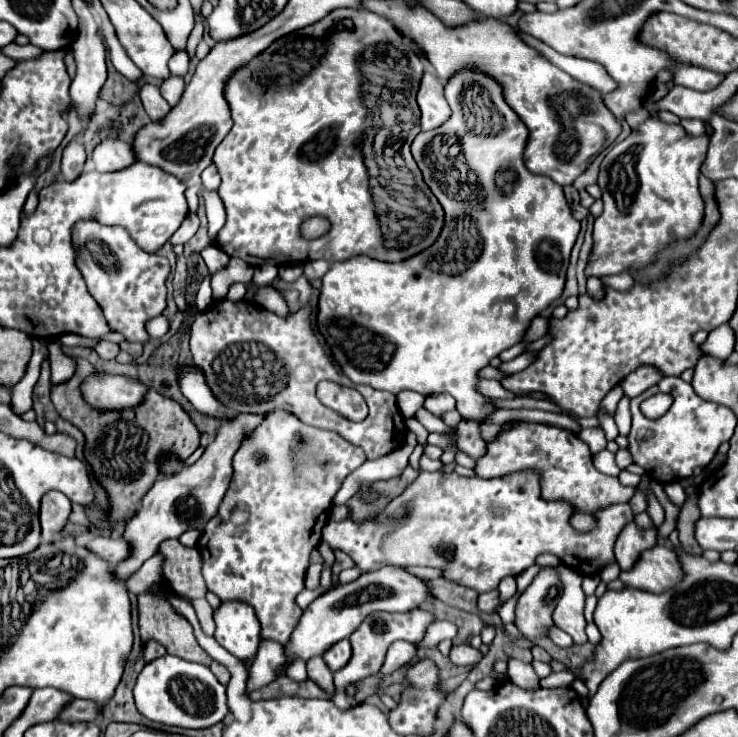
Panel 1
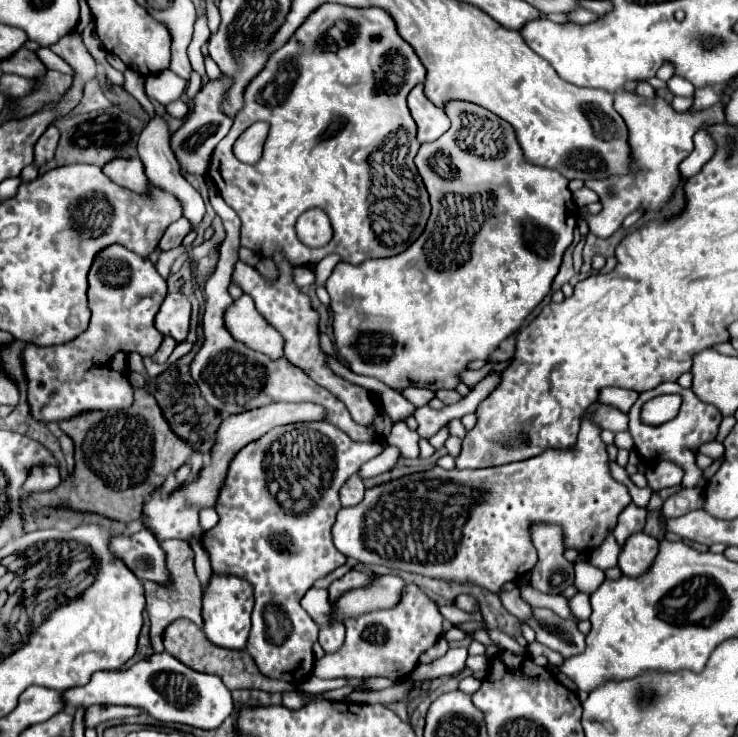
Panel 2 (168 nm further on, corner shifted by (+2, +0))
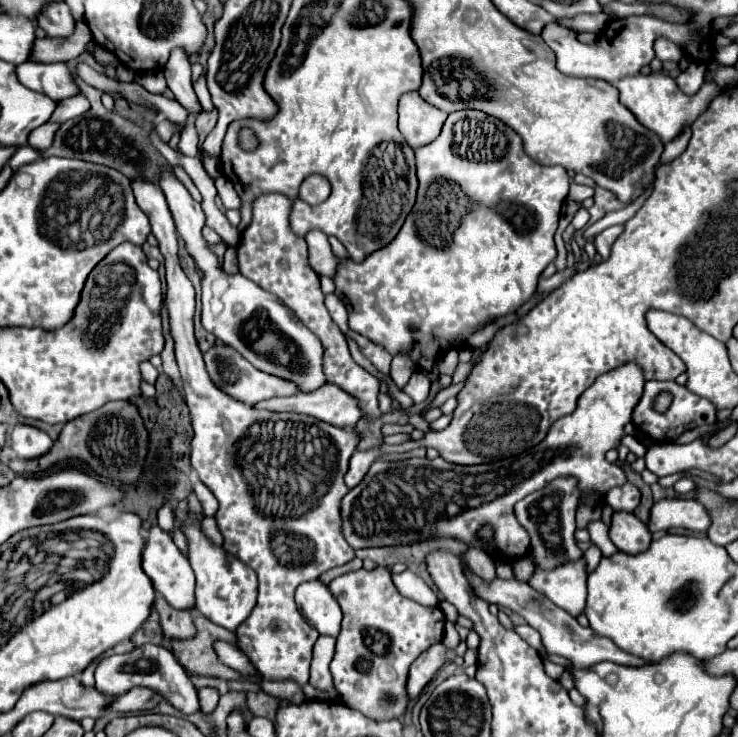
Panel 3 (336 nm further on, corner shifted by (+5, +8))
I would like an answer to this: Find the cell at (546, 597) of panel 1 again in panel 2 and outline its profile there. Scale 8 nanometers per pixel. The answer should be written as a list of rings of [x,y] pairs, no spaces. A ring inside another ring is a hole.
[[[534,524],[532,526],[532,544],[538,550],[538,562],[532,568],[530,584],[536,590],[546,594],[560,594],[568,584],[574,584],[574,562],[564,558],[564,532],[558,524]]]

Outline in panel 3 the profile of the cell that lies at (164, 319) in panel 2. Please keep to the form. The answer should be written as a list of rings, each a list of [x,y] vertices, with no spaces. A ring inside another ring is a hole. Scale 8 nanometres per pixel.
[[[131,180],[131,188],[137,204],[149,216],[151,232],[159,240],[159,248],[165,254],[167,264],[167,294],[165,306],[169,312],[171,336],[175,340],[175,358],[181,370],[181,388],[185,402],[193,418],[193,440],[191,440],[191,466],[195,468],[199,480],[215,494],[219,500],[219,510],[215,514],[217,528],[223,534],[225,552],[237,556],[259,576],[259,598],[257,606],[249,618],[237,628],[239,648],[247,654],[251,664],[259,670],[265,680],[295,680],[299,686],[309,682],[311,650],[319,632],[307,624],[293,602],[293,592],[301,582],[319,578],[319,574],[353,560],[355,550],[345,542],[341,534],[339,502],[349,492],[343,476],[347,472],[349,458],[361,442],[361,432],[355,426],[339,428],[321,422],[305,414],[275,414],[267,410],[255,410],[247,404],[233,400],[215,388],[209,374],[205,372],[201,350],[193,336],[193,314],[195,314],[195,290],[189,278],[183,274],[177,258],[177,230],[165,200],[163,190],[149,180]],[[301,468],[309,468],[309,480],[301,480]]]

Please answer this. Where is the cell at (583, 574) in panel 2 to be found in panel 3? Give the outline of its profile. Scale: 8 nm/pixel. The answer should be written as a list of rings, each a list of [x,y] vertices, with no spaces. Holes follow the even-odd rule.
[[[591,544],[591,548],[583,554],[585,562],[587,562],[587,572],[593,572],[593,568],[597,568],[597,564],[601,562],[601,552],[595,544]]]

